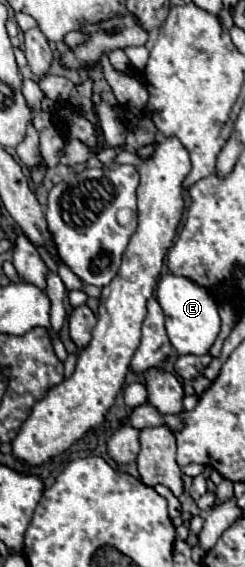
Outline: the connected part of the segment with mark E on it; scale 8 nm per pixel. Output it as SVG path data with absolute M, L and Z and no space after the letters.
M166 274L158 282L156 300L164 310L166 332L178 354L196 354L196 356L206 354L214 344L216 336L220 334L218 304L210 296L210 292L206 292L206 288L198 288L198 284L186 280L184 276Z

